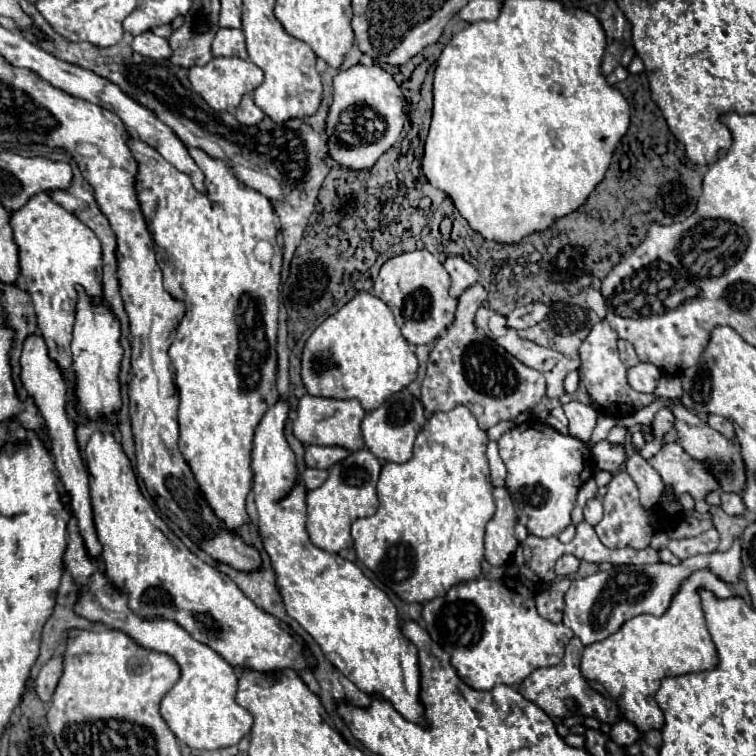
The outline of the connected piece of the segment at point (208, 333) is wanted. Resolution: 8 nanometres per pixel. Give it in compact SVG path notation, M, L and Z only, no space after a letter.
M131 140L129 142L131 152L139 164L139 172L137 172L137 196L145 214L145 220L151 222L151 234L155 240L155 250L157 250L157 262L163 270L163 282L165 282L165 290L169 294L173 294L177 298L177 292L183 292L181 298L185 300L187 312L185 318L181 320L179 328L177 328L177 336L175 342L169 348L169 358L171 364L175 368L175 384L177 384L177 392L179 392L179 450L183 454L183 458L187 460L195 480L199 482L199 488L205 496L205 500L209 502L211 510L215 512L217 518L221 518L227 526L227 530L231 532L239 532L241 526L249 524L249 514L245 510L245 500L247 494L251 492L251 484L253 484L253 470L251 470L251 448L253 448L253 432L259 424L259 420L263 418L263 414L267 412L269 404L267 404L267 396L269 392L275 389L275 376L277 376L277 354L275 354L275 342L277 342L277 300L279 300L279 272L282 269L282 251L277 244L277 226L275 226L275 212L273 206L269 210L269 200L259 194L257 190L249 190L245 186L241 186L237 182L237 178L233 174L229 174L229 168L215 160L209 158L203 150L187 146L189 154L195 160L196 164L204 172L205 186L207 188L207 196L199 194L193 184L191 178L179 170L175 170L169 162L163 160L163 156L159 152L155 152L151 146L143 144L141 140Z

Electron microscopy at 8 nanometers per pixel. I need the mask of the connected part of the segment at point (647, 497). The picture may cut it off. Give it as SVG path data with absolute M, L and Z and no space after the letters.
M633 454L631 458L627 458L625 470L637 482L637 488L641 494L641 506L645 510L653 510L659 502L659 496L665 490L665 484L661 480L659 472L641 454Z

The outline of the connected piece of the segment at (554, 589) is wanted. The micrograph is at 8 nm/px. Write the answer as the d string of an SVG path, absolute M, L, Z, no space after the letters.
M571 578L557 580L547 590L541 590L537 594L537 610L545 620L561 622L561 618L563 618L563 594L571 582L573 582Z

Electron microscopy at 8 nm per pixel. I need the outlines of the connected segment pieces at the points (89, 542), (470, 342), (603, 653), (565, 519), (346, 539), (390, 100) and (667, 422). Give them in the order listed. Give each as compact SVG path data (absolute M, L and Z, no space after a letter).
M29 336L23 344L21 382L23 382L23 388L27 390L27 394L33 396L41 416L45 418L45 428L47 428L47 434L49 434L49 448L51 448L51 454L55 458L55 468L59 472L59 478L61 478L61 484L63 484L65 492L69 492L69 496L71 496L71 512L75 514L75 518L79 522L79 532L83 536L83 542L85 542L85 548L87 548L89 556L97 558L101 554L101 544L97 540L95 526L93 526L93 516L91 516L89 474L87 474L83 458L79 454L79 446L77 446L77 440L75 440L75 426L65 412L65 402L69 398L69 386L67 386L65 376L59 370L59 366L49 358L47 346L45 346L41 336Z
M481 284L471 286L459 296L455 320L435 340L421 384L421 402L429 414L447 412L453 406L467 406L481 430L489 430L503 420L515 420L521 412L533 412L545 396L545 376L519 362L475 326L475 312L485 298L487 292Z
M709 568L695 570L681 582L665 614L661 616L639 614L627 620L609 638L601 642L593 642L583 650L581 674L587 680L595 680L603 684L609 696L617 702L625 720L633 722L633 726L637 726L641 734L651 728L659 730L663 726L663 712L659 710L653 696L659 690L659 684L665 676L703 672L715 668L717 664L715 644L707 632L701 600L697 594L699 588L707 588L715 592L719 598L733 596L731 588Z
M527 420L499 438L499 454L507 466L505 486L517 506L519 522L535 536L557 536L571 524L579 488L593 476L591 448L575 436L561 434L545 422Z
M357 450L351 456L347 456L343 462L329 468L329 478L323 482L323 486L309 490L307 494L307 532L311 542L327 552L339 552L343 548L349 548L353 544L351 540L351 522L361 516L371 516L377 506L377 480L379 480L381 464L369 450Z
M355 64L333 78L333 104L327 116L329 154L345 168L367 170L395 144L405 124L405 96L395 78L379 64Z
M661 408L657 414L655 414L655 418L653 418L653 422L651 422L651 428L653 428L653 432L655 432L655 442L659 442L661 444L661 438L665 436L665 432L669 432L671 428L673 428L673 420L675 420L675 416L673 416L673 412L669 410L669 408Z

